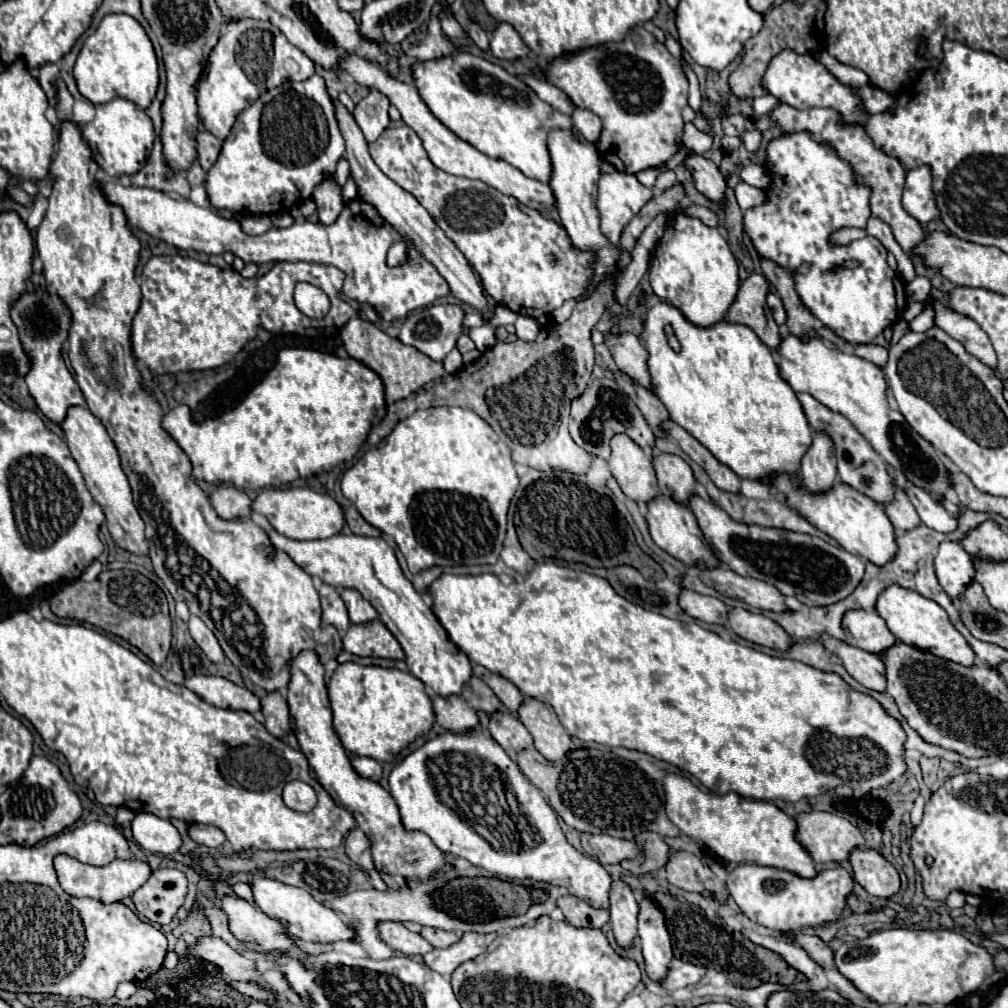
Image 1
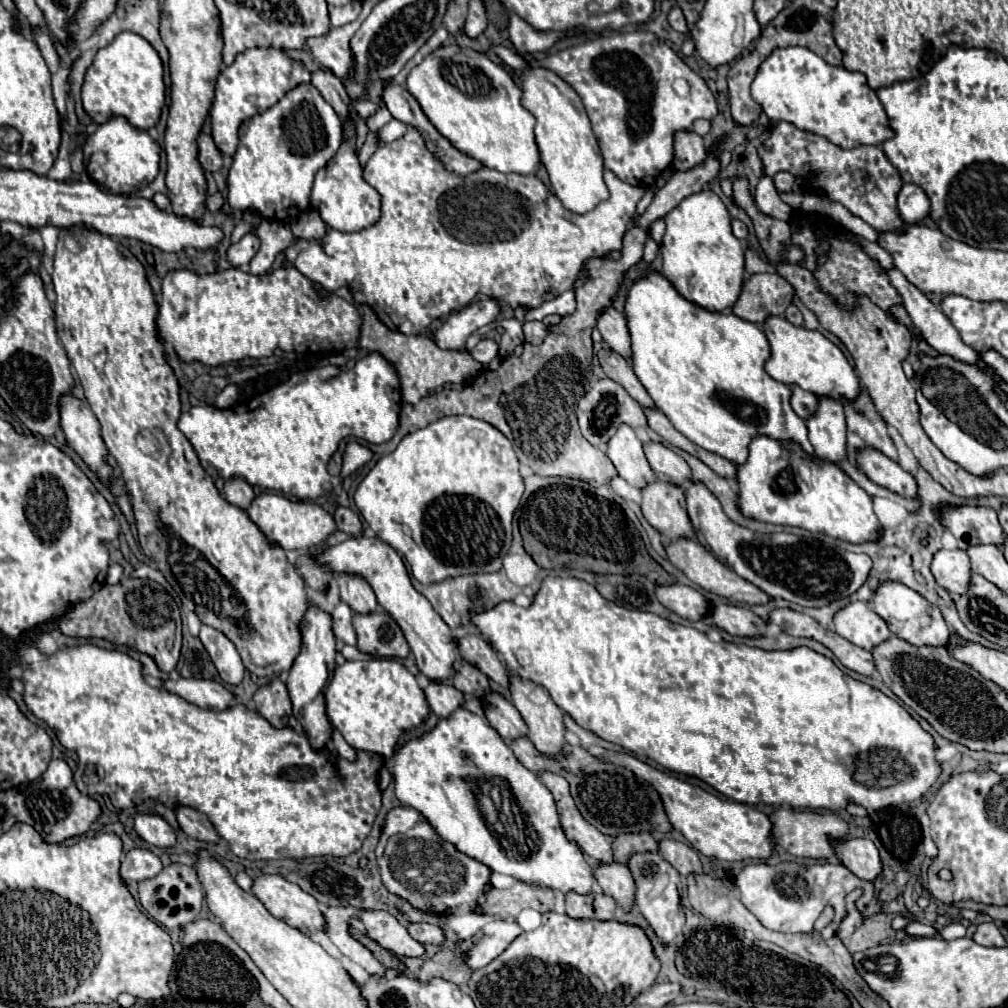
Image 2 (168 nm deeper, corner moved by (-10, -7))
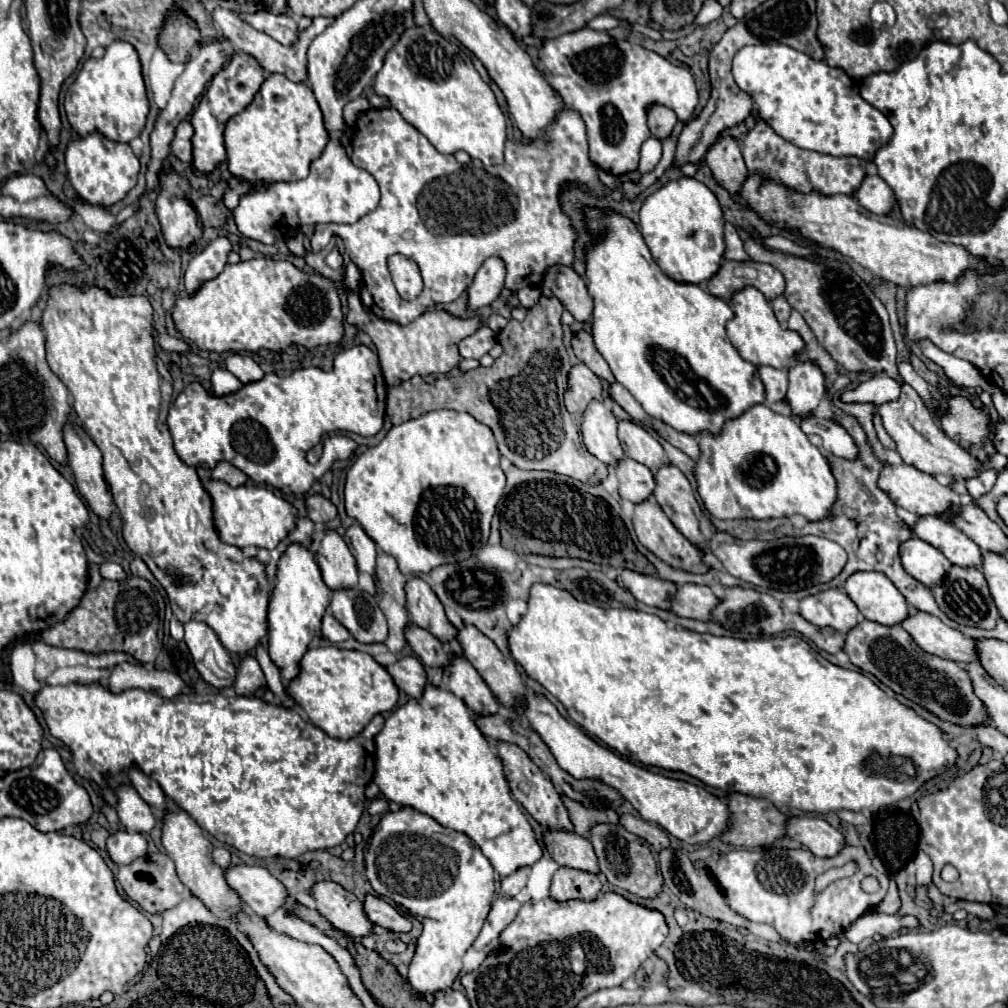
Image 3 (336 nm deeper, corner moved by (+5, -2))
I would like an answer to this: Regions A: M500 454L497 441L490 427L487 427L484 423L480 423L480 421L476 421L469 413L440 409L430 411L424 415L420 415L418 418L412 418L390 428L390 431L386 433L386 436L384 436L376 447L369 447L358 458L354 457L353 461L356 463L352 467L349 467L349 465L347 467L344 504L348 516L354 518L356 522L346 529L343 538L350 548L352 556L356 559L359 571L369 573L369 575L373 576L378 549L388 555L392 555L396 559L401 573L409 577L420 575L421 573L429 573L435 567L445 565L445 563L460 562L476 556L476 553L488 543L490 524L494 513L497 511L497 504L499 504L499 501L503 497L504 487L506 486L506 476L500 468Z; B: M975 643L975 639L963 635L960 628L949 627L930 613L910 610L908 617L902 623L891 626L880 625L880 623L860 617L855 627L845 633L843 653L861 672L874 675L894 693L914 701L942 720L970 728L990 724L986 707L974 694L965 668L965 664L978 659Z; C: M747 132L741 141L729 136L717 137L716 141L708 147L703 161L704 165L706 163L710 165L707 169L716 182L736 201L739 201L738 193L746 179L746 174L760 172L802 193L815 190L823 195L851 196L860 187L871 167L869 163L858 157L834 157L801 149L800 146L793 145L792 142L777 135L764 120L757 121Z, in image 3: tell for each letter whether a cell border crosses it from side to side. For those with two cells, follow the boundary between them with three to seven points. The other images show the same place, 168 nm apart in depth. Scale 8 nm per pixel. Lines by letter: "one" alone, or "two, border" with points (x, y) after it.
A: two, border (356, 522), (368, 535), (378, 548)
B: two, border (899, 625), (924, 651), (964, 664)
C: two, border (740, 141), (741, 154), (748, 173)

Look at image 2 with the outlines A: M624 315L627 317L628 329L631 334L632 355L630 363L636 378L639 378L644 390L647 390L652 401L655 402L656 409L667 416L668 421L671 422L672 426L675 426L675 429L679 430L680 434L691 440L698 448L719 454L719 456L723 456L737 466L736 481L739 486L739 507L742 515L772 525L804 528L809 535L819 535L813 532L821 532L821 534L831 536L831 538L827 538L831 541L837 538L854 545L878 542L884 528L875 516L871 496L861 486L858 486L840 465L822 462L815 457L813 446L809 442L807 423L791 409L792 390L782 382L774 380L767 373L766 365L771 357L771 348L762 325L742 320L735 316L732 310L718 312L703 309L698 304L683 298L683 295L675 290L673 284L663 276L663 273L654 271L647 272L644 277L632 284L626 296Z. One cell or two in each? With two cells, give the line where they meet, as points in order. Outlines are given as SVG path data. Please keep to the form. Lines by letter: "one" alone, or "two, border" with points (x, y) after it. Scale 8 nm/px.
A: two, border (813, 455), (794, 441), (762, 434), (748, 444), (746, 460), (737, 466)

